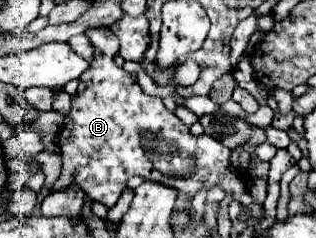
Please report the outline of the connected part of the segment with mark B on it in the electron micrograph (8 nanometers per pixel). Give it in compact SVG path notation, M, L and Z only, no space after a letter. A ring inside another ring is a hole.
M107 27L93 29L87 35L95 47L95 61L81 75L81 81L87 85L87 89L81 95L71 99L71 111L69 111L65 125L57 137L57 145L63 153L63 169L61 169L59 181L55 183L53 189L63 189L69 183L77 183L89 199L95 199L110 209L121 197L127 179L133 175L143 175L147 181L161 181L163 185L169 185L169 187L181 191L181 193L187 193L191 197L203 185L205 187L221 185L227 193L233 193L235 199L243 203L243 207L249 207L253 217L261 215L261 205L253 203L253 199L249 197L249 191L245 185L247 177L239 177L239 173L229 163L231 151L209 135L195 137L185 123L181 123L173 115L173 112L166 109L161 98L145 95L141 91L139 83L125 69L115 65L113 57L119 51L119 41L117 41L117 37L113 37L107 31Z

